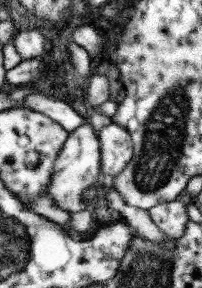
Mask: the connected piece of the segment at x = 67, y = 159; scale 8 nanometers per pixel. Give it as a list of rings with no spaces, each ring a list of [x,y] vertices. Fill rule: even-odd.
[[[92,124],[81,125],[76,131],[71,132],[71,137],[62,149],[55,161],[54,180],[48,186],[47,193],[60,209],[70,213],[86,211],[88,205],[84,201],[84,193],[90,187],[98,187],[98,179],[103,173],[101,164],[101,144],[98,132]]]

